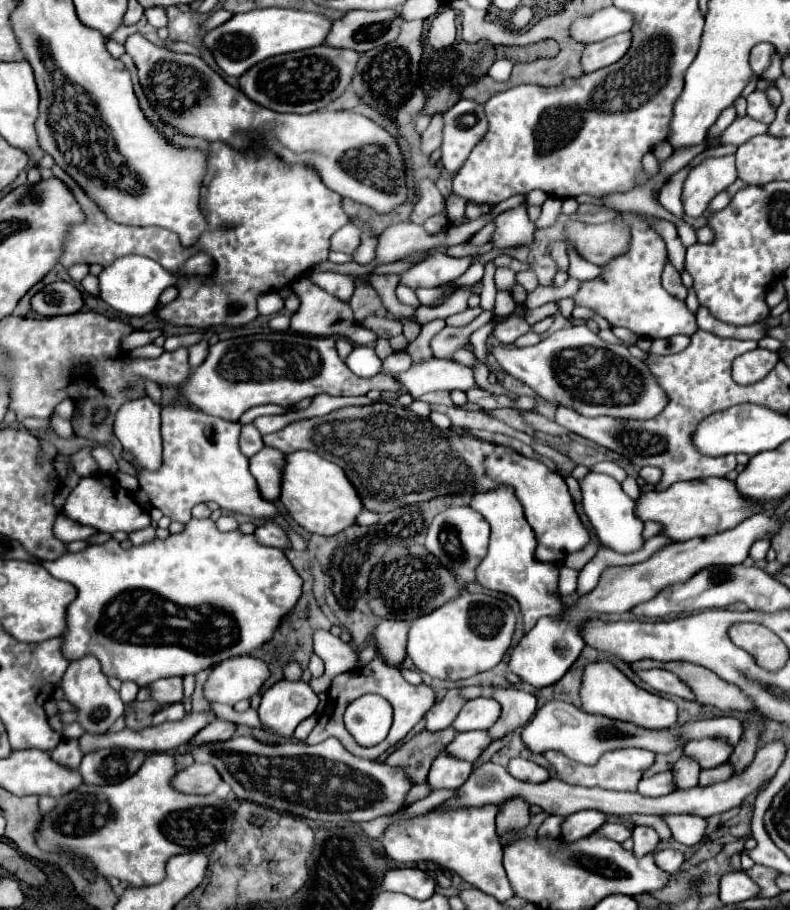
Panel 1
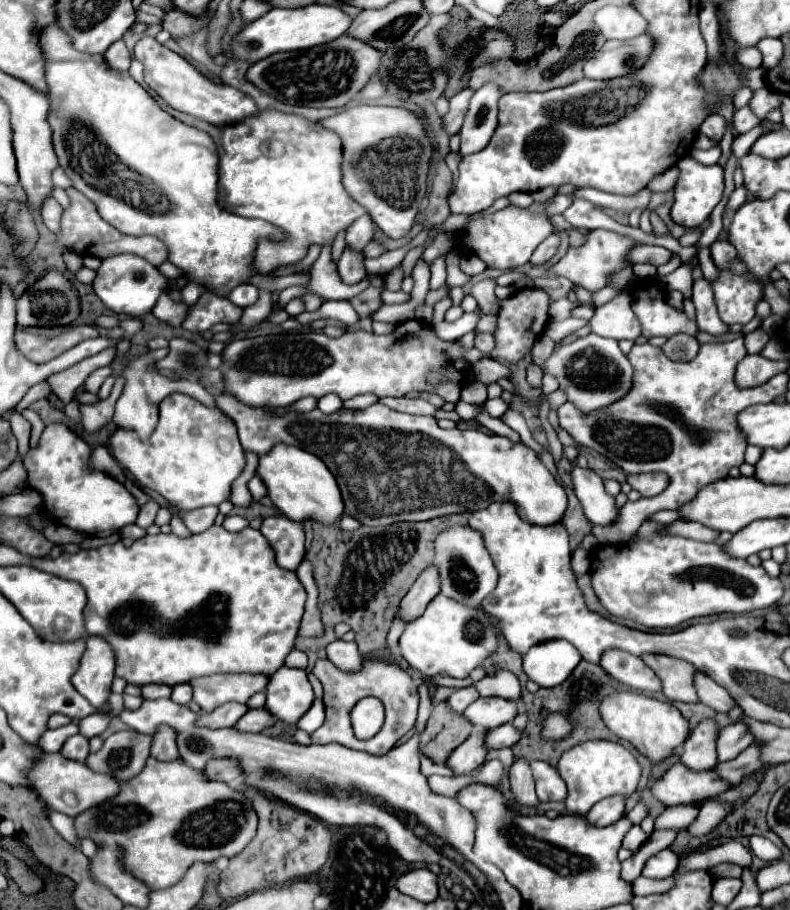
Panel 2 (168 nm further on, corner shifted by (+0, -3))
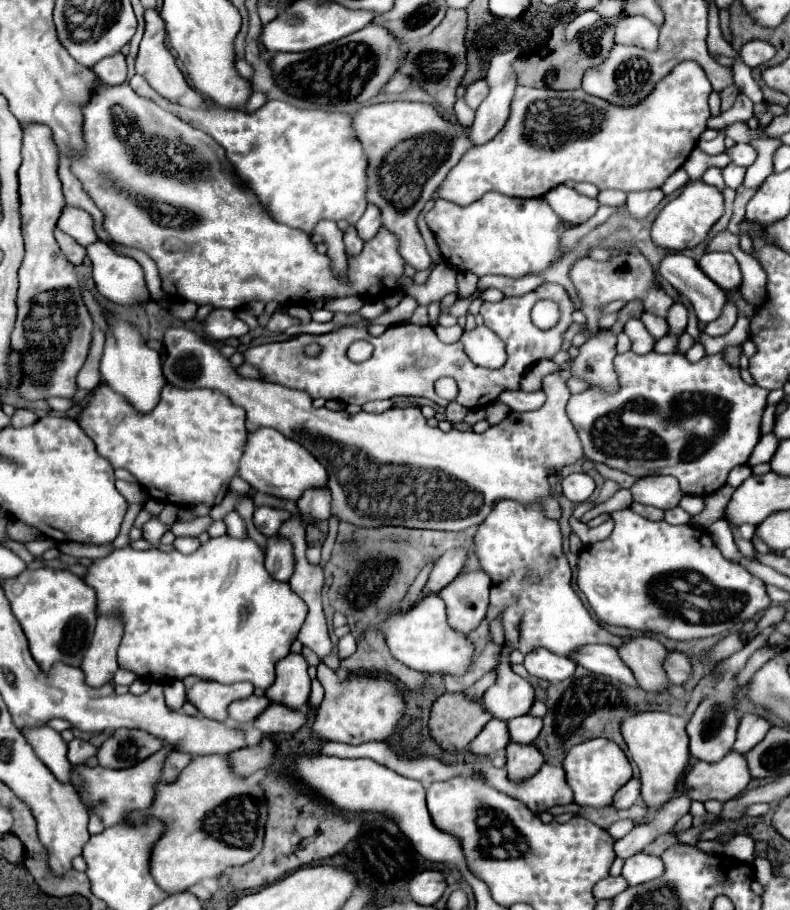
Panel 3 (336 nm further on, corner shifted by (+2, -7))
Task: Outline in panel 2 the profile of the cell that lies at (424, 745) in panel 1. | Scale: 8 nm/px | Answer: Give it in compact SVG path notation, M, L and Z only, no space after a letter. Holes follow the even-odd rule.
M446 702L434 706L426 730L422 732L420 752L434 762L446 762L448 756L474 732L474 724L464 714L454 712Z

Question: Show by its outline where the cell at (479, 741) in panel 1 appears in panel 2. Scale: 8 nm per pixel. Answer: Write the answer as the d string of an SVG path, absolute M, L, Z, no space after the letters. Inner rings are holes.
M502 724L494 730L488 732L486 744L488 748L504 748L504 746L514 746L522 738L522 730L518 730L514 724Z

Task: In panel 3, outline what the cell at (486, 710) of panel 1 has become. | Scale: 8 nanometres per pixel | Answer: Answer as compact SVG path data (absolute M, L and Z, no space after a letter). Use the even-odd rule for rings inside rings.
M503 645L500 664L498 664L498 680L478 700L478 704L488 714L492 714L492 718L504 720L504 722L516 716L528 714L534 702L534 688L524 678L512 672L509 662L510 654L510 648Z

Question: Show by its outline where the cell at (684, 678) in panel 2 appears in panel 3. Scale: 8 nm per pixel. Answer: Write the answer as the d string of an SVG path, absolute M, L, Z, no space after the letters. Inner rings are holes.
M632 638L618 648L622 660L634 672L640 688L648 692L664 692L668 688L668 676L664 676L664 656L668 650L652 638Z

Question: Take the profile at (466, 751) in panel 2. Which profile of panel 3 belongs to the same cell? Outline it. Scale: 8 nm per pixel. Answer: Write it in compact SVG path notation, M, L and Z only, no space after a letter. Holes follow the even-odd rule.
M492 718L482 728L482 732L472 740L472 744L470 744L468 750L474 756L494 756L498 750L506 748L508 742L510 742L510 738L508 738L506 722Z

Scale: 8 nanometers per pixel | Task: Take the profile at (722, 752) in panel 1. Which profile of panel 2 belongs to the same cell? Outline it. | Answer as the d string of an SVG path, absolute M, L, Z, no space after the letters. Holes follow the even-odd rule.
M744 722L730 724L720 730L718 736L718 762L726 762L736 758L742 750L746 750L754 742L754 734Z

